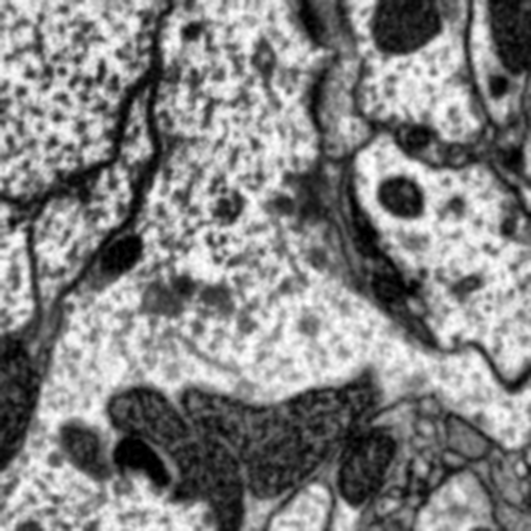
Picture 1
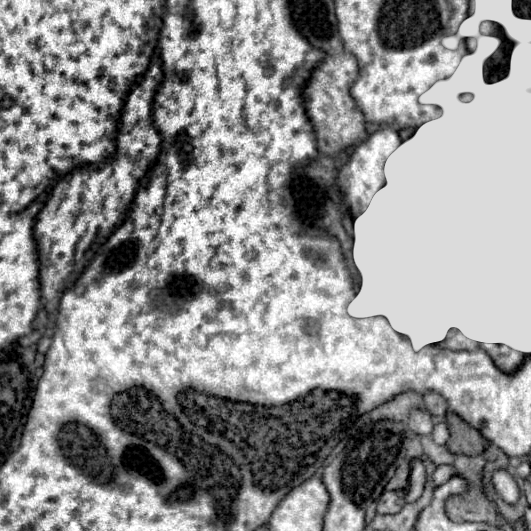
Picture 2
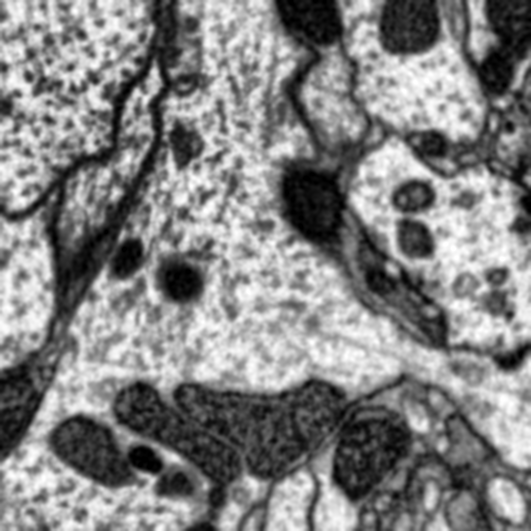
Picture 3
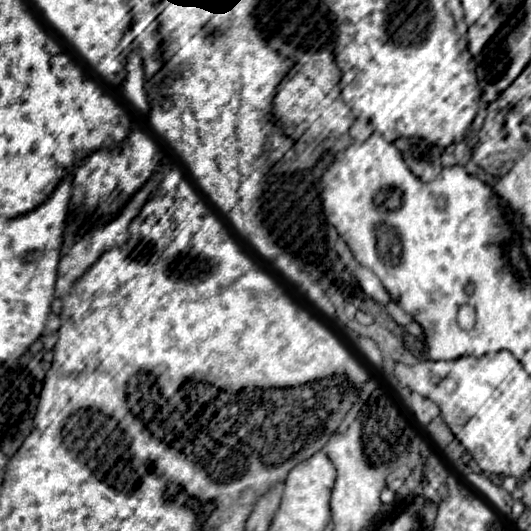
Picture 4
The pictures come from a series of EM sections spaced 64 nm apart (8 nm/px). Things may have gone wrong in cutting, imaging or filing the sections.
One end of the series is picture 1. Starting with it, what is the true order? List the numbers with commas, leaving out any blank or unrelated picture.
1, 2, 3, 4

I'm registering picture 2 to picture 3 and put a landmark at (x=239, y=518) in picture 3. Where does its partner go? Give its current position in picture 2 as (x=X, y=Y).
(x=244, y=530)

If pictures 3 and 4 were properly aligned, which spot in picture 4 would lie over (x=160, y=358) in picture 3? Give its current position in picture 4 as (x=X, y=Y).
(x=168, y=345)

